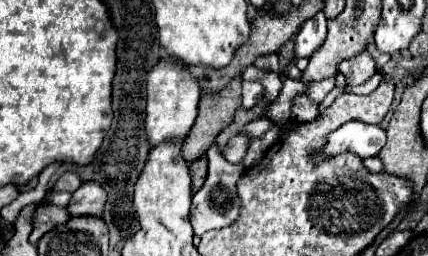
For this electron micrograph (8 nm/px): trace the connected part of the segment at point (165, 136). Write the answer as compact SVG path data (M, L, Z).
M162 59L154 65L152 73L148 73L148 105L146 105L146 137L150 147L160 143L184 143L198 111L200 103L200 87L196 87L196 79L184 71L184 65L174 59Z

